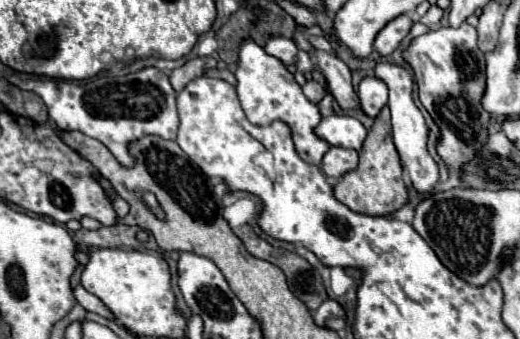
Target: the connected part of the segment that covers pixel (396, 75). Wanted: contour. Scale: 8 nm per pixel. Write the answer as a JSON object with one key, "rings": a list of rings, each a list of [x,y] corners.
{"rings":[[[380,61],[376,65],[376,77],[380,81],[384,81],[388,85],[390,97],[388,97],[388,107],[390,107],[390,117],[392,117],[392,137],[394,137],[394,147],[398,151],[398,157],[402,161],[402,167],[408,171],[412,187],[420,193],[420,195],[430,195],[434,185],[438,183],[440,175],[438,175],[438,163],[430,157],[426,143],[428,143],[428,125],[424,115],[420,113],[420,109],[416,107],[414,99],[412,99],[412,89],[414,89],[414,81],[412,75],[402,69],[396,63],[388,63],[388,61]]]}

